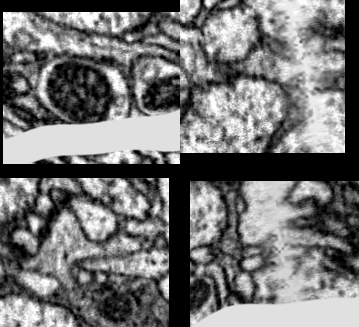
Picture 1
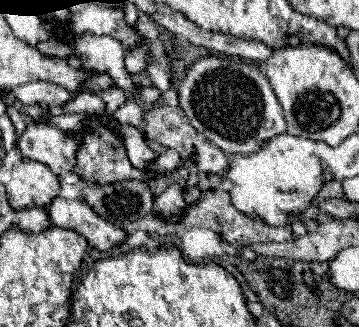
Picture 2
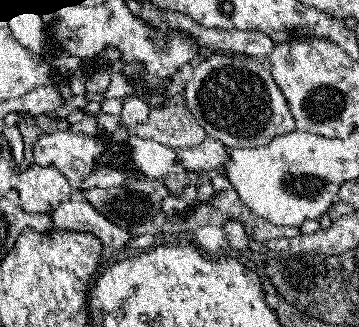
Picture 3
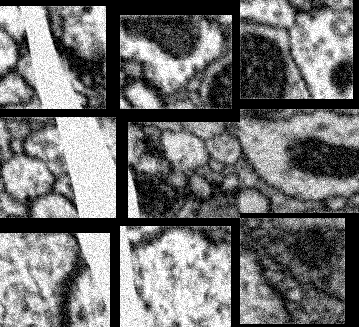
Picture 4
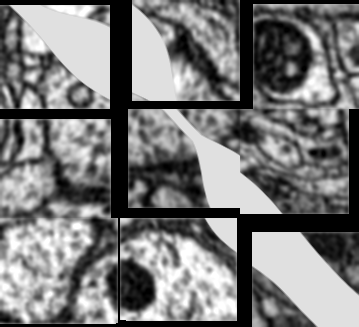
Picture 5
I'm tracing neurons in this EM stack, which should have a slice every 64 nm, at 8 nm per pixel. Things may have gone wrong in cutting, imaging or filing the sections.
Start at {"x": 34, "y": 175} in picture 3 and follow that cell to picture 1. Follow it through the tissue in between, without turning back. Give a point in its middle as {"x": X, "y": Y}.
{"x": 230, "y": 34}

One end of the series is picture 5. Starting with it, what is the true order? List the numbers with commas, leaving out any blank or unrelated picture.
5, 1, 2, 3, 4

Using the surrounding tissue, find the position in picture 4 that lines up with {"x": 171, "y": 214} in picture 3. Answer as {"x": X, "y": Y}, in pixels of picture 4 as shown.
{"x": 197, "y": 207}

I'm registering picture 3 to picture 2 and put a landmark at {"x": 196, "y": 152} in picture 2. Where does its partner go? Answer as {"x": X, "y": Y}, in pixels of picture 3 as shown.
{"x": 205, "y": 151}

